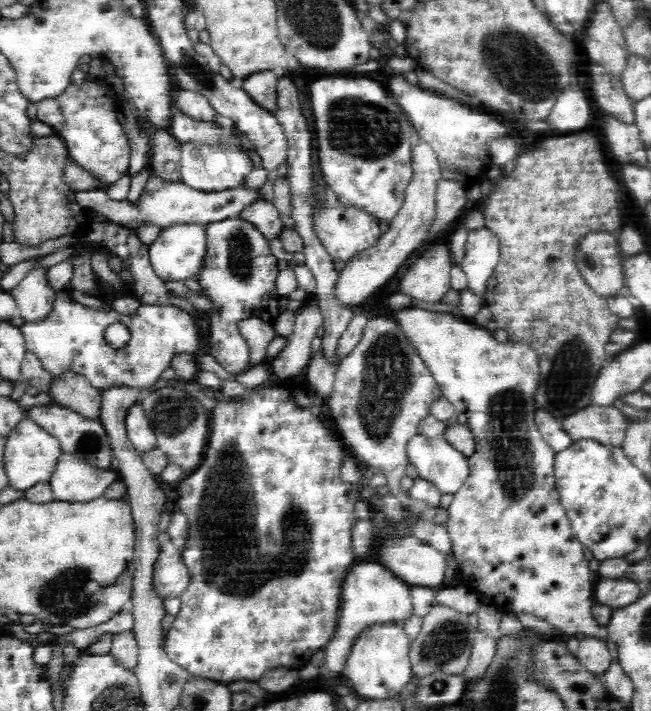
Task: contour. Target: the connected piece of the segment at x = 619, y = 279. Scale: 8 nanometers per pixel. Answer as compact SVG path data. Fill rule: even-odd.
M591 230L578 242L574 242L574 262L572 264L578 269L586 285L603 299L619 292L625 292L623 261L619 254L617 234Z

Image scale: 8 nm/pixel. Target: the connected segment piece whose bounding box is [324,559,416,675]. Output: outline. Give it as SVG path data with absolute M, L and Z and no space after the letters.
M376 560L355 564L343 584L339 619L334 636L325 651L326 672L340 674L362 632L370 627L398 625L404 627L415 614L411 585L380 565Z

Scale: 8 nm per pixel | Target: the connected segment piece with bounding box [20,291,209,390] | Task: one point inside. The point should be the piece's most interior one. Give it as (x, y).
(71, 336)

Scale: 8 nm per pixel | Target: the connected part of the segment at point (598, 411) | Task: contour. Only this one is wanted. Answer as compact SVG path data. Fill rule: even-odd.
M614 405L585 406L573 416L564 419L563 430L572 441L594 440L606 447L623 446L630 419Z

